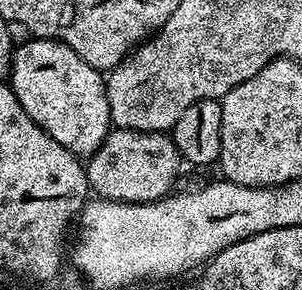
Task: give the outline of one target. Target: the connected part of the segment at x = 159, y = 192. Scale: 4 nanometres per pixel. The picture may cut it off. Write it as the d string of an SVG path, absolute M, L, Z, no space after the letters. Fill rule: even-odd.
M123 127L111 130L106 140L84 163L86 182L97 198L117 203L154 203L171 194L184 160L169 134L161 131L133 131Z

